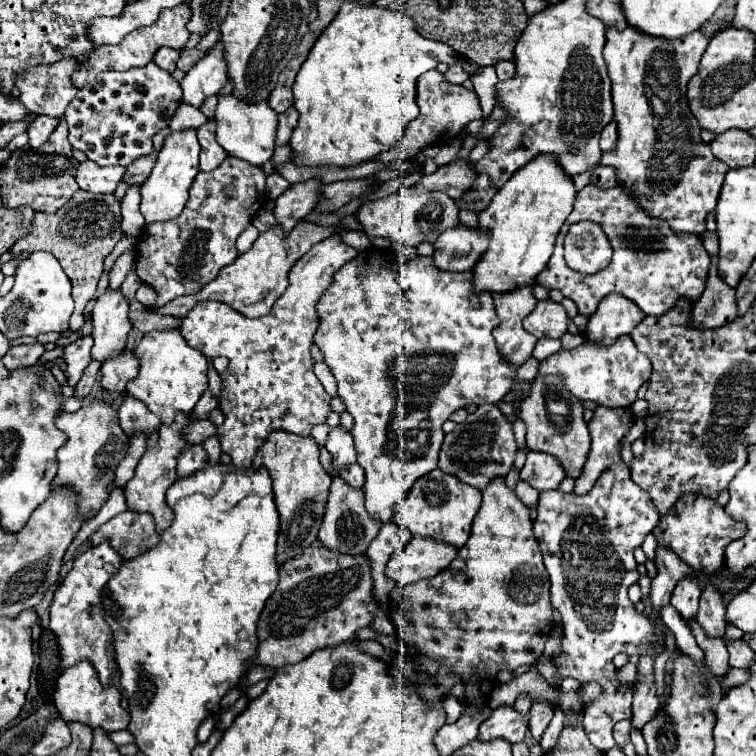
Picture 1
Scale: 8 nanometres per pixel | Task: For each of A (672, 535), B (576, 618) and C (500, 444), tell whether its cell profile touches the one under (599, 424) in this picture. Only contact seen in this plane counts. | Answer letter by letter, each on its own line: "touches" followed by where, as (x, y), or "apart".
A: apart
B: touches (595, 480)
C: apart

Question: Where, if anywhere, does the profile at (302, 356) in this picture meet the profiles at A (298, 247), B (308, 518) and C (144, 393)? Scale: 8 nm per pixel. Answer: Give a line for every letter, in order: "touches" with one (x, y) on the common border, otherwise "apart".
A: touches (274, 301)
B: touches (271, 434)
C: touches (190, 345)

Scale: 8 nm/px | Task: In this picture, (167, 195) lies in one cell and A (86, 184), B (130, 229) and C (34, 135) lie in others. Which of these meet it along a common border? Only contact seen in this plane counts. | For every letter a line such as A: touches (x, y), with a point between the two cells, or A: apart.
A: apart
B: touches (138, 206)
C: apart

